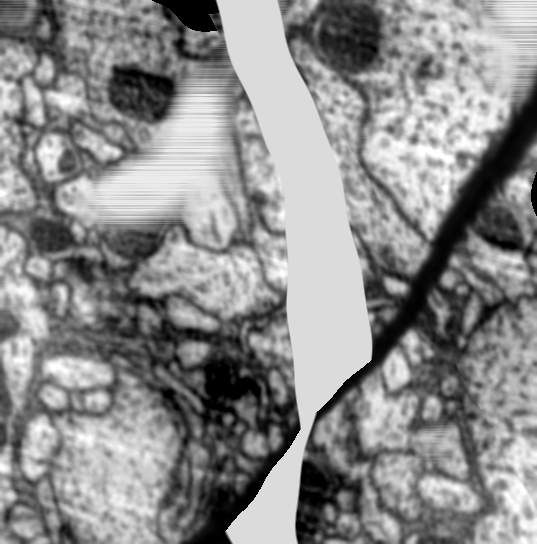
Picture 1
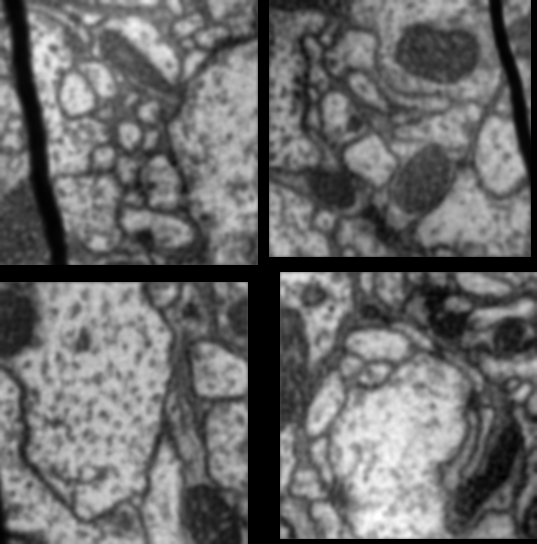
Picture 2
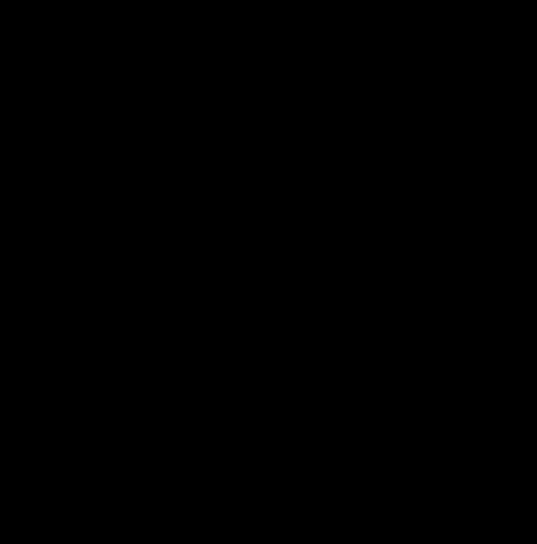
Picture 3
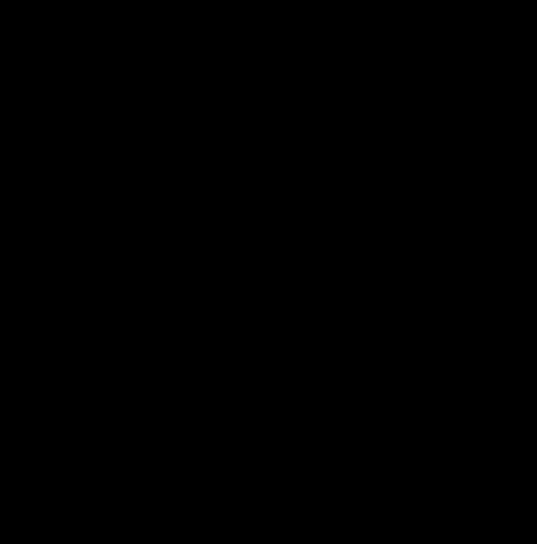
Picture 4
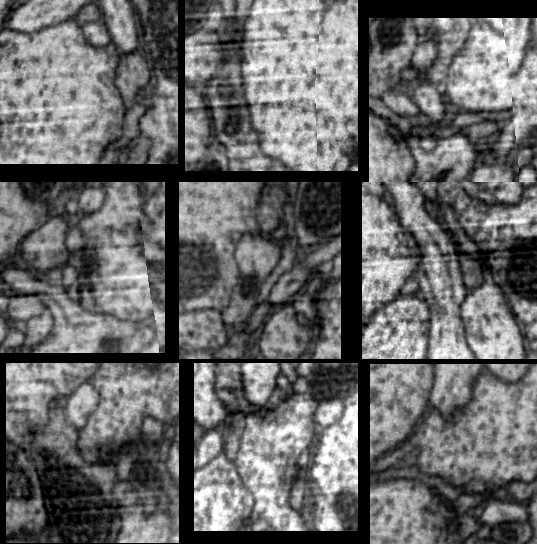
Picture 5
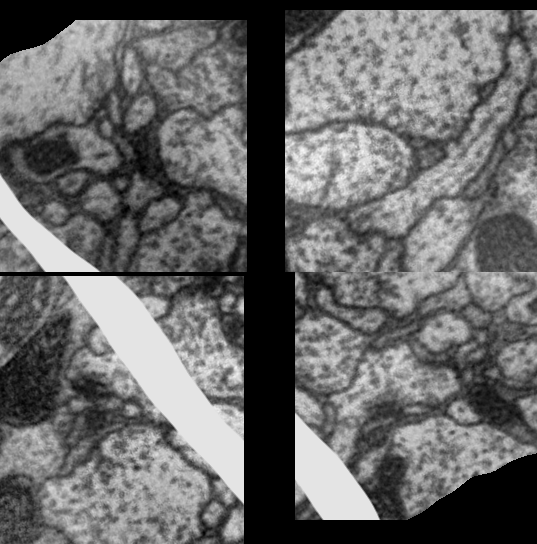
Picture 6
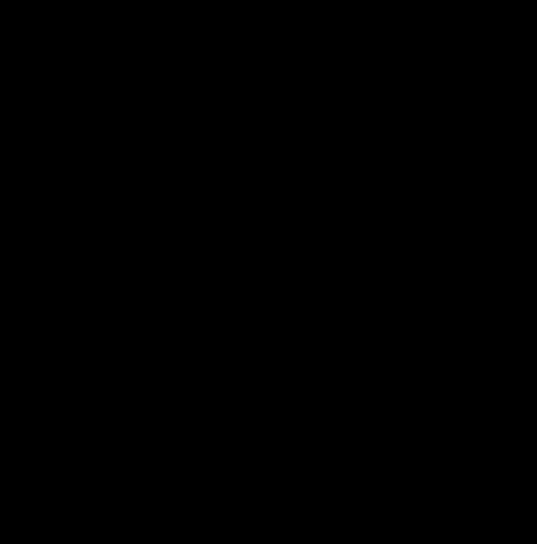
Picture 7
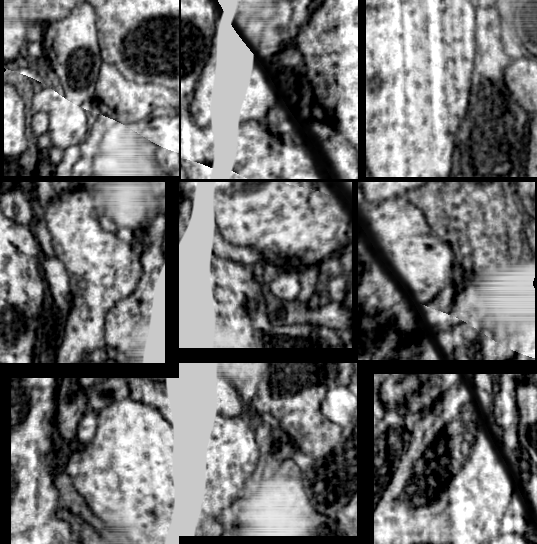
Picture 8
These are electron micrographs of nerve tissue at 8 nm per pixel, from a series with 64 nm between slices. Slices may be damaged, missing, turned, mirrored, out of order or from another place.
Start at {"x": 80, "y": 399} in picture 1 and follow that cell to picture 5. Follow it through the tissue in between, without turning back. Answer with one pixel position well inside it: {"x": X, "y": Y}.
{"x": 96, "y": 34}

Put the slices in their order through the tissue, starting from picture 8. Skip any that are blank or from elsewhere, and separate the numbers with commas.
8, 6, 5, 2, 1

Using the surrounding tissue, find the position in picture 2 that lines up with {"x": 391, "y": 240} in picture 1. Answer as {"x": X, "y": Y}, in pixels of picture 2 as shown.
{"x": 26, "y": 504}

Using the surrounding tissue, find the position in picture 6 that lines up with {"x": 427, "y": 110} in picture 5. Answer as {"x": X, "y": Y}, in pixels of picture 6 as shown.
{"x": 137, "y": 111}

